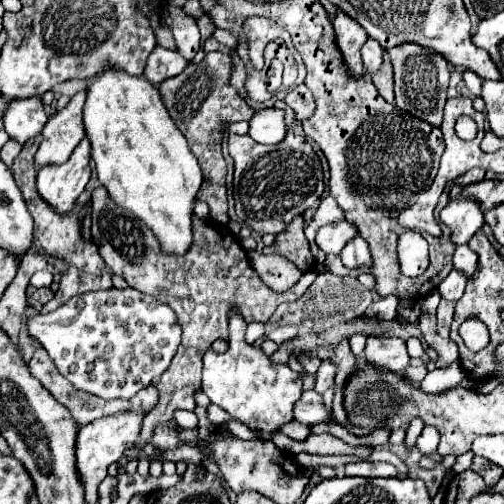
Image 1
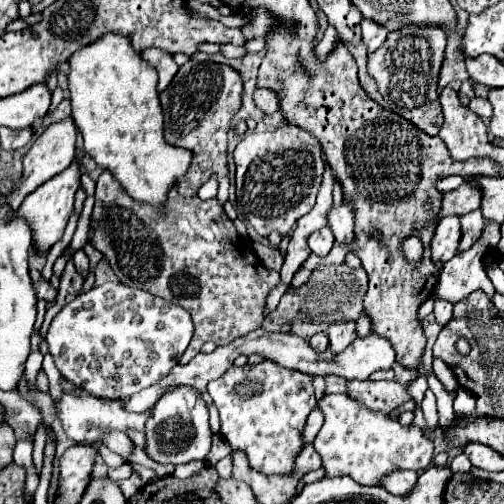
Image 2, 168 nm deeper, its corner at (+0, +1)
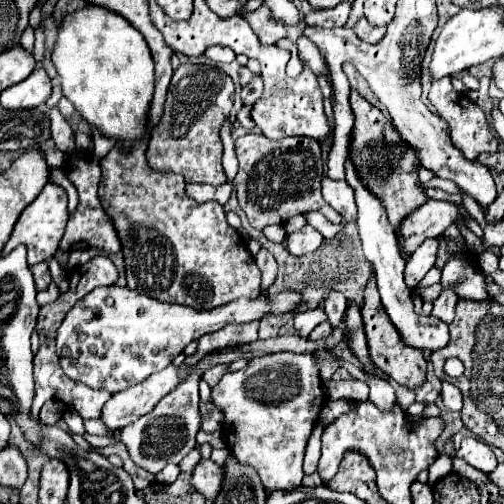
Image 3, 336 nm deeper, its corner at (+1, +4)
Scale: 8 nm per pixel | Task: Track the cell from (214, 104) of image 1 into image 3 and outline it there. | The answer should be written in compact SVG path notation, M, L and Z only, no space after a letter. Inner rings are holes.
M191 63L179 65L167 91L161 121L151 131L147 147L149 167L153 167L153 171L181 173L187 183L223 185L227 179L221 167L223 143L219 131L231 113L233 91L233 81L223 69Z

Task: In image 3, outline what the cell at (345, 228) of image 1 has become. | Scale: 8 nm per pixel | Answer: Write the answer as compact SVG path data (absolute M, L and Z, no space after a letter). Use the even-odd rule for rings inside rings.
M305 225L303 229L291 233L287 237L287 249L291 255L307 255L307 253L313 253L315 249L319 249L323 241L323 235L313 229L311 225Z

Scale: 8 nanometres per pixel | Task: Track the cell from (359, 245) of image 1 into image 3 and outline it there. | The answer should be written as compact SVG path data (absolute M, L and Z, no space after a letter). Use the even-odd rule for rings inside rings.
M329 177L323 179L323 197L325 201L343 217L343 223L355 221L357 217L357 205L353 201L353 189L345 181L333 181Z

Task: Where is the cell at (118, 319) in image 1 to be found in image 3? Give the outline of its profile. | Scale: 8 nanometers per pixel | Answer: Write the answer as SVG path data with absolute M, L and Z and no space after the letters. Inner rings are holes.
M97 287L73 305L57 329L55 345L59 365L67 377L91 389L105 389L109 393L125 391L145 381L145 377L169 367L189 341L215 333L229 323L253 321L267 313L285 313L297 303L297 293L279 293L275 299L261 295L257 299L237 299L209 311L199 311L145 297L129 287Z

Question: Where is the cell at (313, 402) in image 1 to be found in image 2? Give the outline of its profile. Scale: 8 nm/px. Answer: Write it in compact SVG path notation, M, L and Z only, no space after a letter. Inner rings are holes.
M328 394L318 402L324 412L324 432L314 440L316 452L322 456L326 478L350 476L364 486L382 486L382 478L394 470L424 470L432 462L434 442L424 428L400 424L388 412L376 412L348 394Z

